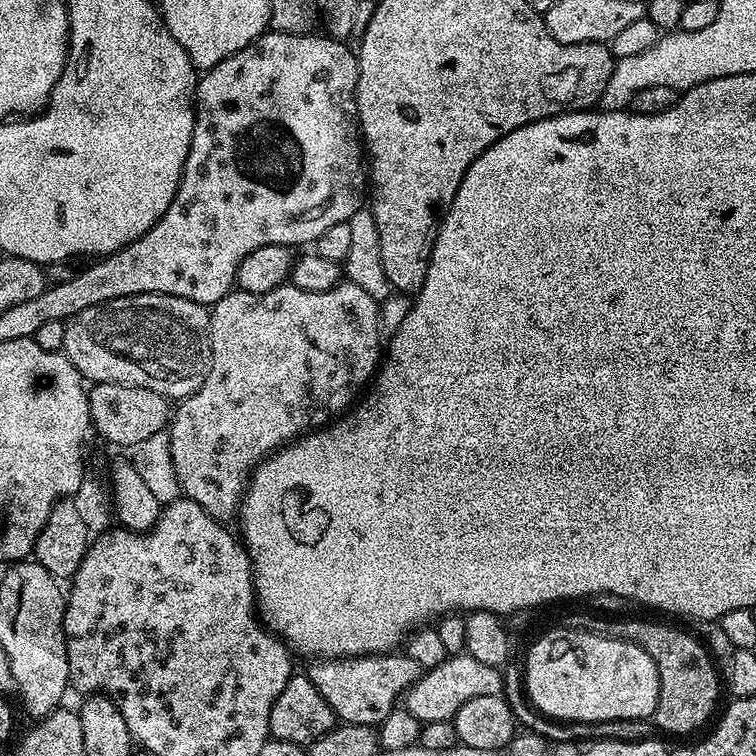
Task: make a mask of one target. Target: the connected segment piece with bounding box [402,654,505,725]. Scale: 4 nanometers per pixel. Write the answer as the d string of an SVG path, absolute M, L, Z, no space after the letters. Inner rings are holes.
M467 654L448 656L441 664L427 669L421 675L420 681L408 689L402 704L410 714L414 714L421 725L452 720L456 711L466 706L466 702L470 702L472 698L501 695L505 690L504 680L500 675L501 669L485 666L483 662L477 662Z

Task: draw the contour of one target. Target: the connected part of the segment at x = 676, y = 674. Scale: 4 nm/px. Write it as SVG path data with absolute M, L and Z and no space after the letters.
M608 620L604 625L599 625L598 631L601 636L629 640L654 658L660 683L654 723L662 731L684 736L702 727L708 719L713 719L712 711L716 708L720 688L722 692L722 680L716 677L716 668L707 650L690 633L672 624L655 624L652 620Z

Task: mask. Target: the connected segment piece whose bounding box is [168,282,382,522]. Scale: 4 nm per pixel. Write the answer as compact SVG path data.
M347 282L322 294L291 286L266 294L233 290L211 305L208 318L212 361L202 386L175 405L170 416L169 450L185 497L221 522L235 521L253 468L277 448L341 417L369 387L382 359L378 302Z

